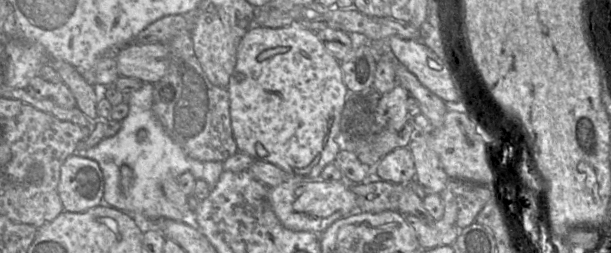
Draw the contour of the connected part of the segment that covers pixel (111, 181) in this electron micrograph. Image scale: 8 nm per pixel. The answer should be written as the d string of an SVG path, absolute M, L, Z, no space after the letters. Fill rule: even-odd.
M143 83L142 87L128 97L129 113L121 122L119 132L109 138L104 138L97 145L90 148L79 148L75 154L80 157L95 160L103 173L104 194L103 204L132 214L137 223L141 223L143 228L150 226L150 221L157 218L169 218L175 221L183 221L186 209L178 209L165 197L161 183L165 178L178 178L182 173L191 173L196 180L207 182L210 188L214 188L224 171L223 162L219 161L199 161L188 156L183 149L166 133L160 122L152 111L154 86L151 83ZM140 130L146 132L144 140L139 141L137 134ZM122 166L127 166L133 172L133 183L128 190L123 191L120 187L120 171Z

